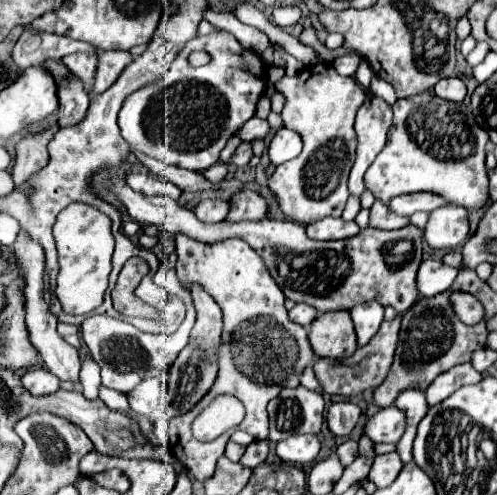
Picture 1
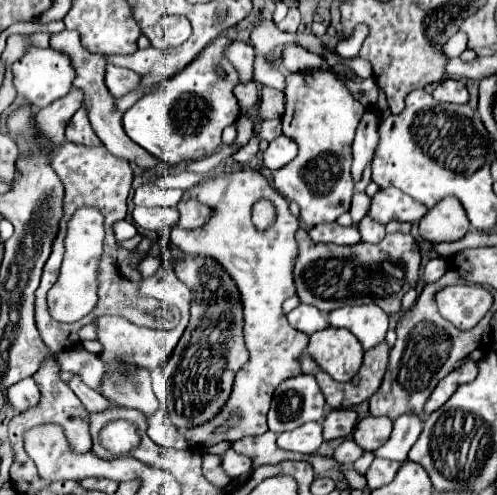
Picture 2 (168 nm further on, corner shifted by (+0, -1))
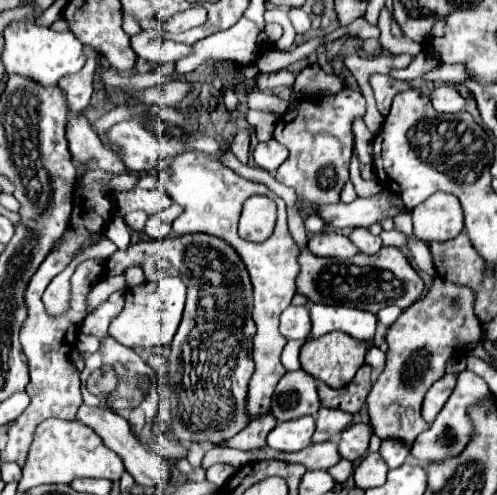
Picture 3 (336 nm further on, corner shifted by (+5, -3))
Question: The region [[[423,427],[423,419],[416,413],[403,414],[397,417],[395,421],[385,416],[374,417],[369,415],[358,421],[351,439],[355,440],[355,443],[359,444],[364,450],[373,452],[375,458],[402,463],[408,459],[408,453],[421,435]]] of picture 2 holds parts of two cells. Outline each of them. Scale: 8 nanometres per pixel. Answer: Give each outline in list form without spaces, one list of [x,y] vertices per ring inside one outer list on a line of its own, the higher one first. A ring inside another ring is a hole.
[[[406,413],[397,417],[391,435],[382,446],[373,451],[375,458],[405,462],[423,427],[423,419],[416,413]]]
[[[367,416],[358,421],[351,439],[364,450],[373,452],[386,442],[394,428],[394,420],[381,416]]]

